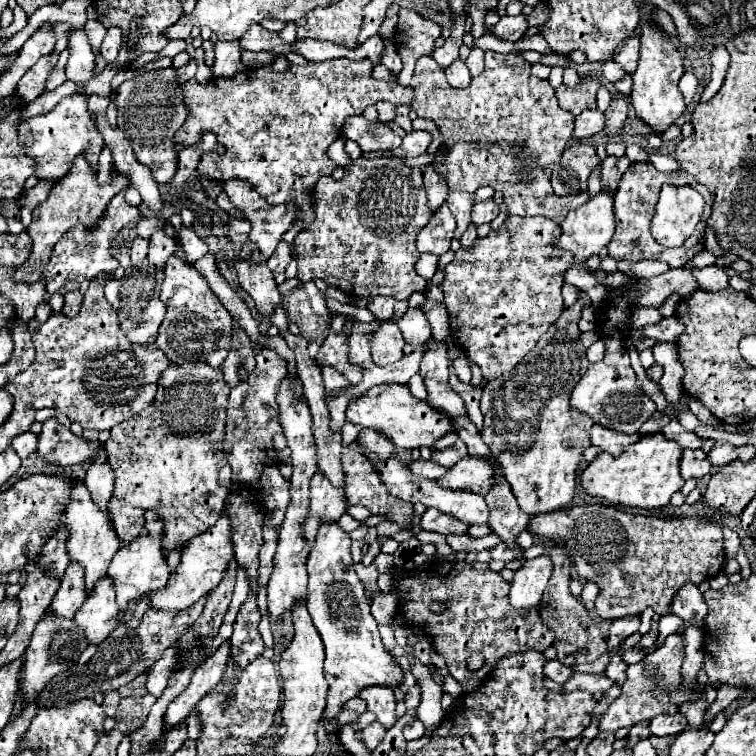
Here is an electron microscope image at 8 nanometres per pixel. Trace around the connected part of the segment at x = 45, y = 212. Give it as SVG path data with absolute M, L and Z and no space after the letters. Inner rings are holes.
M79 155L73 161L67 177L59 179L53 185L53 189L49 191L49 197L33 209L33 223L27 227L29 237L33 239L33 249L31 249L29 259L17 267L15 279L23 281L23 283L35 283L41 277L43 267L51 257L51 249L69 231L69 227L77 225L79 221L83 221L85 225L95 225L95 221L99 221L103 217L103 211L105 211L107 203L111 201L111 197L127 187L129 187L129 179L121 173L117 175L117 179L109 179L105 183L105 187L99 185L95 169L91 167L91 163L83 155Z

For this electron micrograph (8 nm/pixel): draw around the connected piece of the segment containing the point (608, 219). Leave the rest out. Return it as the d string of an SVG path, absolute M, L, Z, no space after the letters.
M601 187L601 191L591 197L587 203L583 203L581 207L573 209L565 221L561 223L561 237L557 241L557 245L561 249L567 249L575 255L575 265L577 263L585 263L591 255L597 255L601 251L601 247L605 247L615 231L615 217L613 217L613 193L609 193L607 187Z

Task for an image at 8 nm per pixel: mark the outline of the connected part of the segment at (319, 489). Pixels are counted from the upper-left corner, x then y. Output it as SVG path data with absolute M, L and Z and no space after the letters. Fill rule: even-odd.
M317 471L311 479L311 513L305 523L307 543L315 543L315 533L321 523L333 523L345 513L345 493L335 489L323 471Z

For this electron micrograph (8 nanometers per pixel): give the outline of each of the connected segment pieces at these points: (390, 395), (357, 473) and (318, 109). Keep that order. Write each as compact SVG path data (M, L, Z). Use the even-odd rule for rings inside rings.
M387 383L387 385L379 385L375 389L369 389L367 395L363 395L361 399L357 399L349 405L347 419L351 423L359 423L361 427L379 429L383 435L387 435L401 449L433 447L437 439L455 431L453 419L447 413L431 407L423 399L413 397L409 387L399 385L399 383Z
M343 447L341 449L341 465L343 465L343 473L345 473L345 493L347 493L347 501L351 501L351 505L363 505L371 515L385 515L389 521L401 525L401 529L411 529L411 519L413 519L413 505L409 505L407 501L401 501L397 497L391 497L385 489L385 485L379 481L379 475L375 473L373 465L367 463L367 459L359 457L359 453L355 453L351 447Z
M331 59L331 61L309 61L309 65L291 65L287 73L277 73L271 67L245 69L233 77L215 77L207 83L197 83L195 79L183 85L183 95L187 107L191 109L189 119L183 129L177 133L179 149L193 145L205 131L213 131L219 141L219 149L205 153L199 161L199 173L213 181L241 179L253 185L253 189L271 205L295 201L303 213L299 225L309 225L313 221L313 207L309 205L309 193L315 187L317 179L331 175L337 165L327 157L327 147L339 139L341 125L351 115L361 115L367 105L377 101L391 101L393 105L411 107L413 89L401 87L397 81L375 81L371 77L373 63L369 59L349 61L349 59Z

